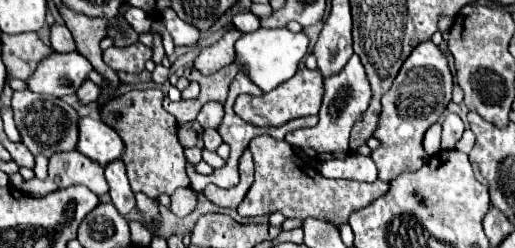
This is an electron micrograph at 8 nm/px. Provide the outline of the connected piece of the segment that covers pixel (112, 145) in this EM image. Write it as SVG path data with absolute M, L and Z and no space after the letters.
M86 116L80 122L80 138L78 138L78 152L88 156L90 160L106 166L114 160L120 160L124 154L122 138L106 126L98 116Z

